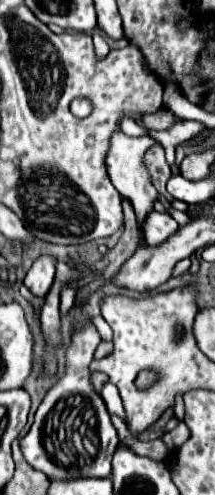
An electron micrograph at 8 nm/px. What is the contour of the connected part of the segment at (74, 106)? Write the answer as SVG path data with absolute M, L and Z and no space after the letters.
M75 99L73 103L71 103L71 113L75 115L75 117L87 117L89 113L91 113L91 101L89 99Z

